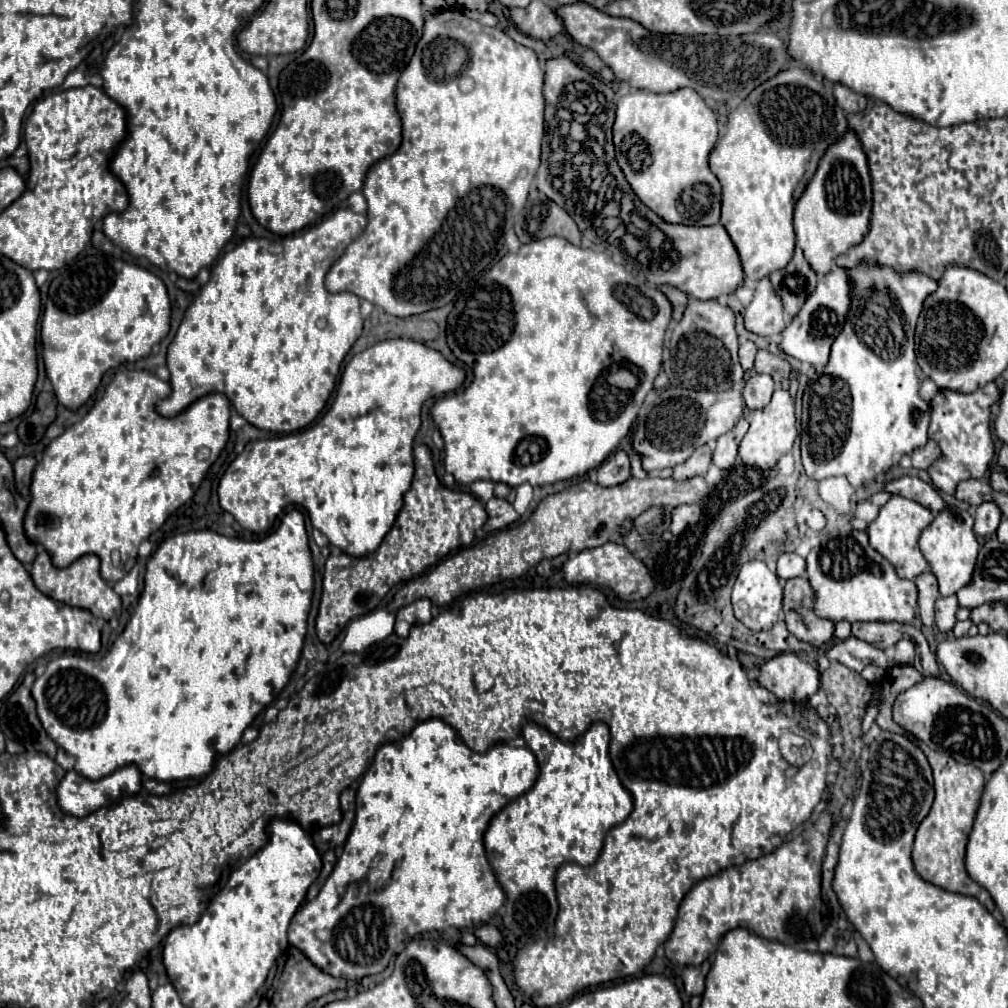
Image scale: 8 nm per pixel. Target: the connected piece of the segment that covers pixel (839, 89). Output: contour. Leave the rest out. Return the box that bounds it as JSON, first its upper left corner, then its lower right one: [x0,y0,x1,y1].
[833,85,867,113]

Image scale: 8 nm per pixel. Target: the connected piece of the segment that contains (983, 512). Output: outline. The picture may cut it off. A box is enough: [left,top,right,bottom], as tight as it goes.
[973,503,1001,537]

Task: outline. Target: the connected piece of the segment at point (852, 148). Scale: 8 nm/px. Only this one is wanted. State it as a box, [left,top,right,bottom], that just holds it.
[793,131,871,275]

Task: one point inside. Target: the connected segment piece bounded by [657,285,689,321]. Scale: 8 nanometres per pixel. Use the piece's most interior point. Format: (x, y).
(678, 299)

